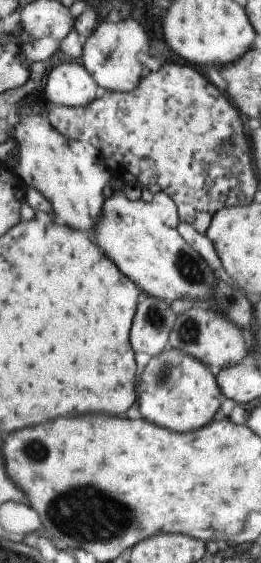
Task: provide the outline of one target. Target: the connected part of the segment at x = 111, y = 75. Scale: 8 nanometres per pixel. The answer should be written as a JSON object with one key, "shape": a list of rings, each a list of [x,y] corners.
{"shape":[[[120,20],[117,23],[101,22],[84,42],[79,61],[98,81],[102,91],[128,92],[135,89],[144,79],[147,71],[137,59],[139,51],[147,49],[151,43],[147,31],[134,20]]]}

